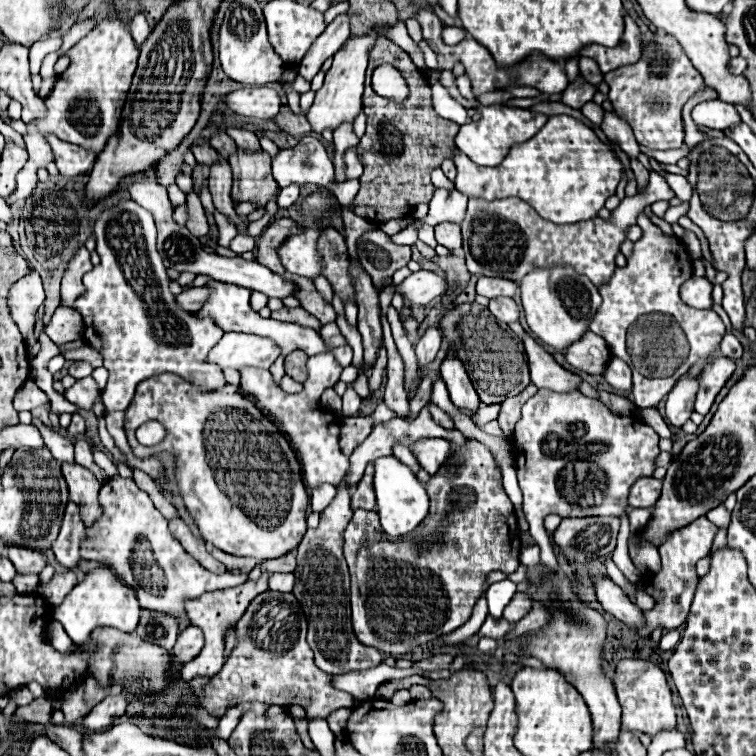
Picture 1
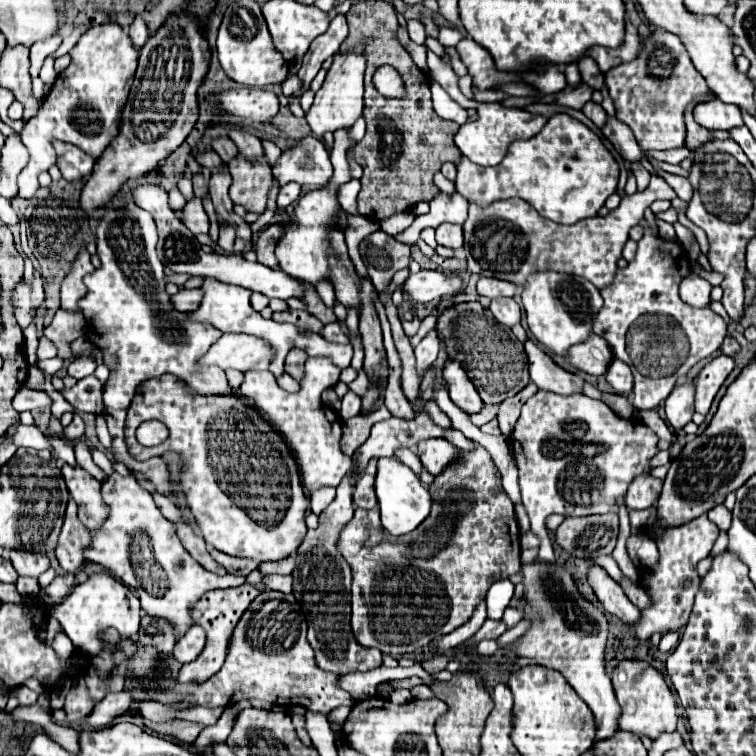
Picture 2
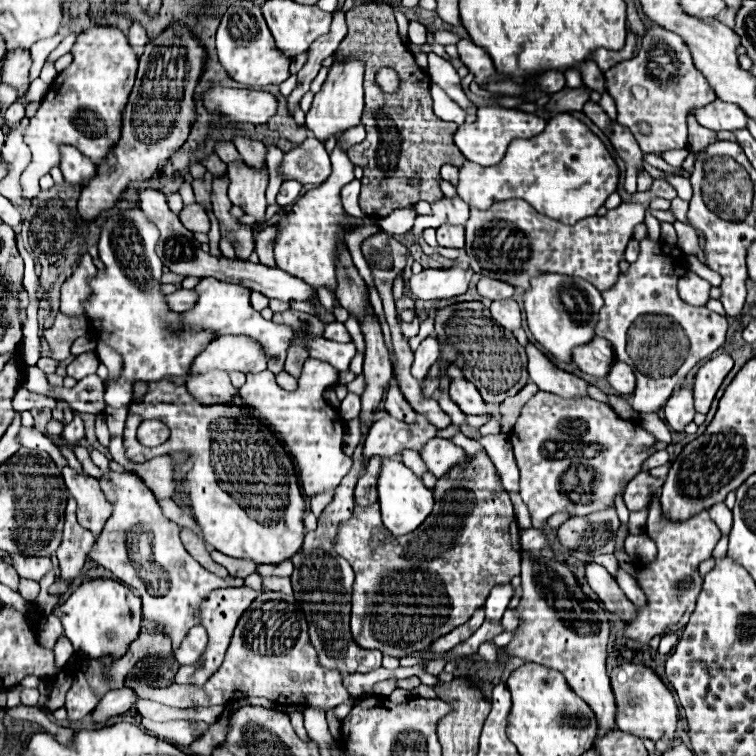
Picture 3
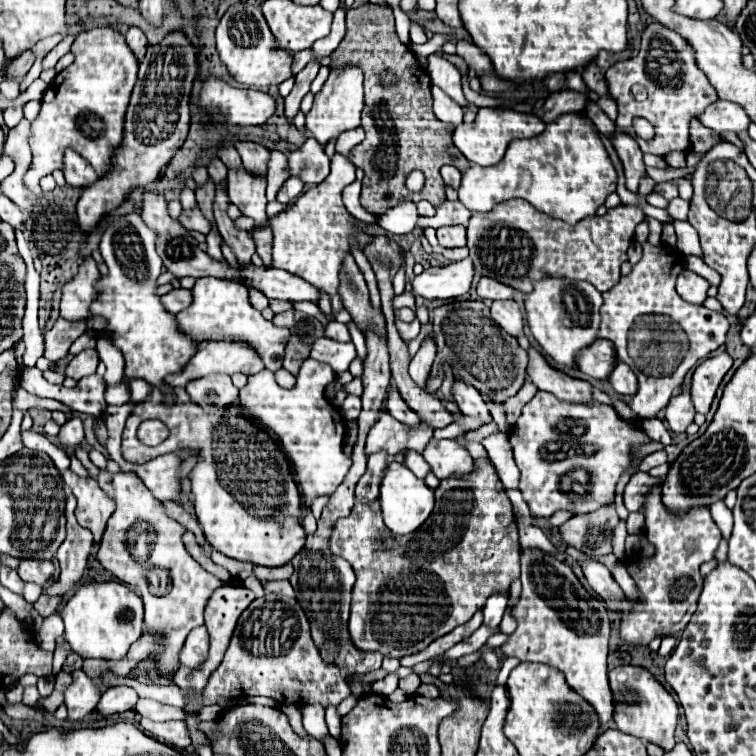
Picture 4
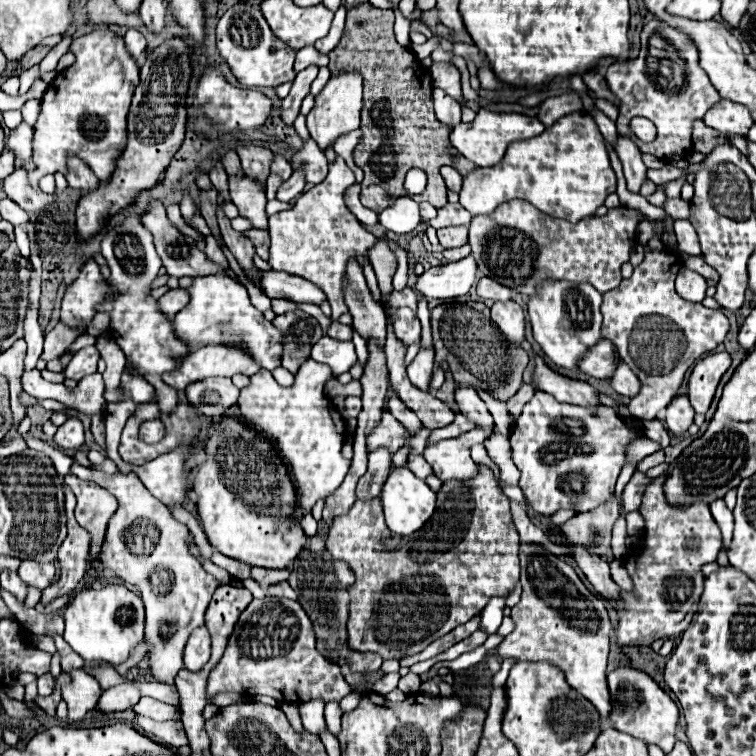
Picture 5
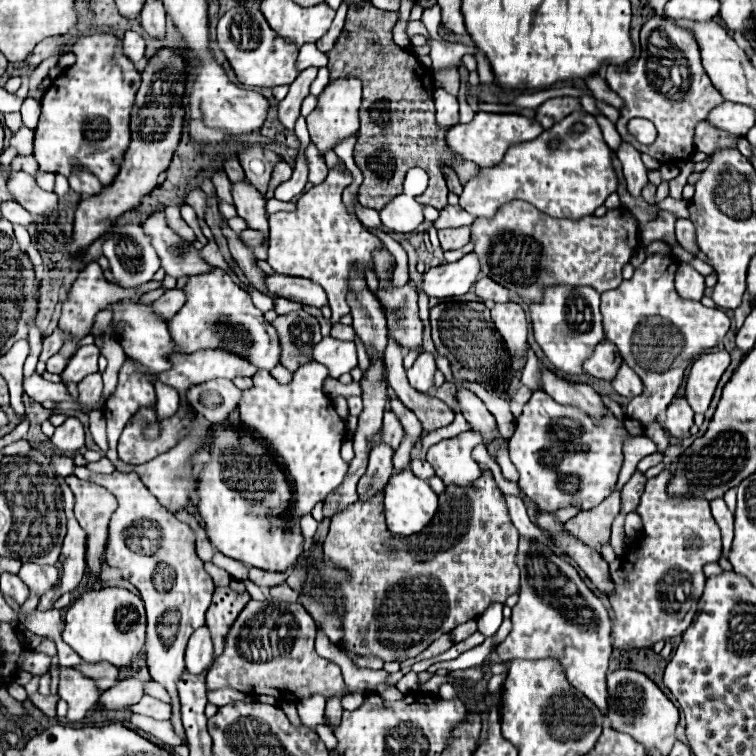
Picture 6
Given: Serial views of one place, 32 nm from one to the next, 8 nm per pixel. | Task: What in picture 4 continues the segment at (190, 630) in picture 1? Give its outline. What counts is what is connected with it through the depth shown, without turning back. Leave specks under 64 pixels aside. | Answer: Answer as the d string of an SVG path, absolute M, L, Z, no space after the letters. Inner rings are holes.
M198 626L188 634L178 658L180 664L196 668L206 658L206 652L208 652L208 632L204 626Z

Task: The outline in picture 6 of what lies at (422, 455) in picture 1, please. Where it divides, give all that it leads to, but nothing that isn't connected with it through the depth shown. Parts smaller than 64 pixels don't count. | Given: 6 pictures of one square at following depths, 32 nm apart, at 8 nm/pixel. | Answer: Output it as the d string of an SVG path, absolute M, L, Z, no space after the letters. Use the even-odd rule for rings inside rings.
M462 432L456 438L440 440L438 444L430 446L426 460L432 464L436 476L444 480L444 484L470 486L482 474L480 466L470 456L472 448L480 442L480 432Z

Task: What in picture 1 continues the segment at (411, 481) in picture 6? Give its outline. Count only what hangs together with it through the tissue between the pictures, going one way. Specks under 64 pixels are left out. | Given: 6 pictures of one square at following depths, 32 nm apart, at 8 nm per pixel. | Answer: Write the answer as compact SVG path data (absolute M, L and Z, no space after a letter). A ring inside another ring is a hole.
M382 456L374 462L374 492L378 502L378 516L382 530L390 536L404 536L412 532L428 514L428 496L424 486L416 480L412 470L396 456Z

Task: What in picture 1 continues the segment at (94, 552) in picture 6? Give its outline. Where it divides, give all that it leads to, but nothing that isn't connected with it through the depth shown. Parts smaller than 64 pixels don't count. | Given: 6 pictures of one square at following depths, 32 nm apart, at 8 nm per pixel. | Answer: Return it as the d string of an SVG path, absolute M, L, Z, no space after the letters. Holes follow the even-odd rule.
M62 462L62 474L66 478L68 490L70 490L70 500L84 506L80 508L82 520L86 526L92 526L98 518L100 518L100 504L98 504L98 490L102 488L102 484L96 480L96 476L80 466L80 464L70 464L70 462Z

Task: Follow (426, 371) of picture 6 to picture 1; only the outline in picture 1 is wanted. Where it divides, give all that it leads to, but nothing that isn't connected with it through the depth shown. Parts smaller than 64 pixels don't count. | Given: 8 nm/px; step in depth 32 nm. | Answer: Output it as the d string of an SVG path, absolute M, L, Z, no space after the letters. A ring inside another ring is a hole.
M428 326L426 328L424 336L416 344L416 356L418 356L418 366L420 368L434 360L436 352L440 348L440 338L442 338L442 334L440 334L438 326Z

